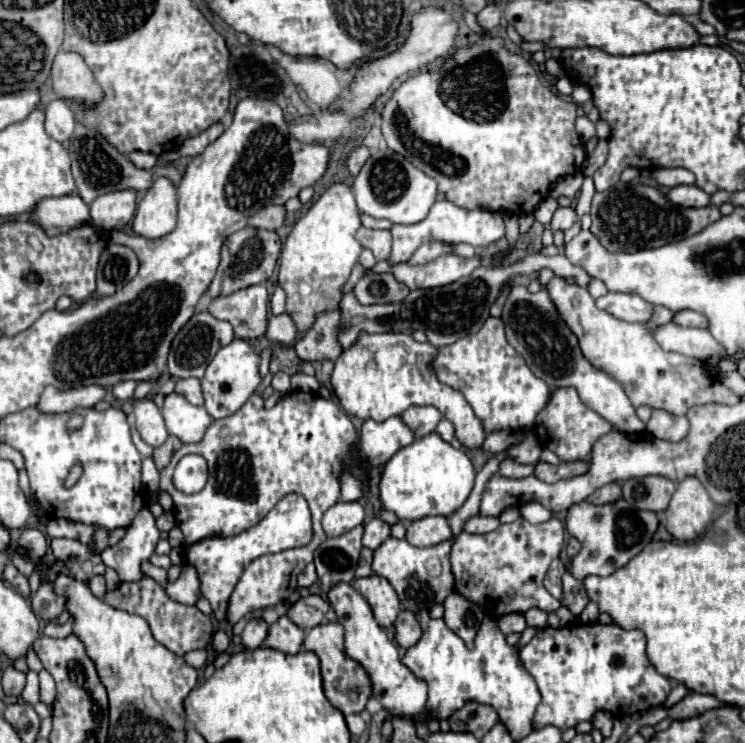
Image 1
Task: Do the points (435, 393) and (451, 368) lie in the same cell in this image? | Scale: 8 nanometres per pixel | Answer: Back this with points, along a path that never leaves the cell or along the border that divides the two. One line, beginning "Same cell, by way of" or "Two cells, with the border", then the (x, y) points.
Two cells, with the border (436, 347), (436, 356), (431, 364), (431, 368), (437, 375), (439, 382), (461, 392), (469, 406), (473, 409), (475, 416), (482, 422)

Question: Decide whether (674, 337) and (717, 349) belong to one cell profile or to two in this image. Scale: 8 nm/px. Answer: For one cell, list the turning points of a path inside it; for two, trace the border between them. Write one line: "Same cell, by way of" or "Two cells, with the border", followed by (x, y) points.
Same cell, by way of (685, 336)

